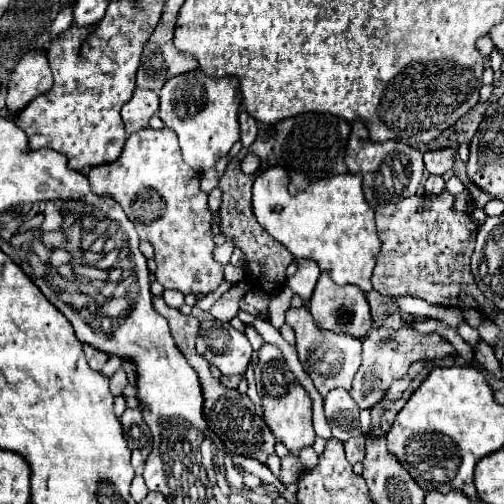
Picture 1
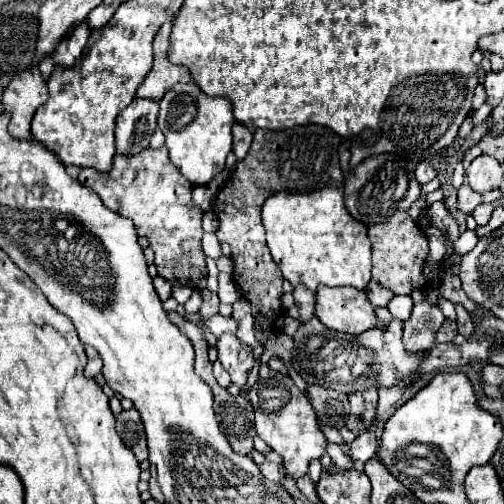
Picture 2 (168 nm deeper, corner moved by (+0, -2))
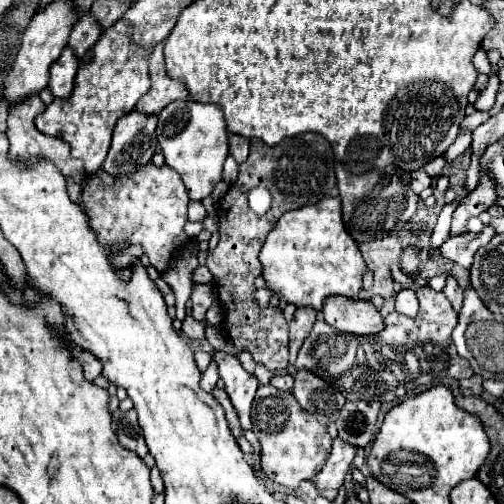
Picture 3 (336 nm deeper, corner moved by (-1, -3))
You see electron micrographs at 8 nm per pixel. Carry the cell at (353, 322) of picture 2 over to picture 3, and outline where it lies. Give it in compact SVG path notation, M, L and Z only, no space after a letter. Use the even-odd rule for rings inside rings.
M333 295L325 299L321 313L325 323L343 333L375 335L383 329L383 317L375 309L375 305L365 299L349 299L343 295Z

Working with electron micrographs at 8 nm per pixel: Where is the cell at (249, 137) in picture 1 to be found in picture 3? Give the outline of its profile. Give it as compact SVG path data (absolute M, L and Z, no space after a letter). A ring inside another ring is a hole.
M229 135L229 153L235 157L237 163L243 163L249 155L249 139L241 135Z

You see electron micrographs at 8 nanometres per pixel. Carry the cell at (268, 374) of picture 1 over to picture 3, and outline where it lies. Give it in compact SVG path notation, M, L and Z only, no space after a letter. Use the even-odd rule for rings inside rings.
M261 385L253 399L251 421L253 433L263 449L261 467L275 483L297 489L301 481L315 477L323 469L331 453L331 437L323 423L299 407L293 391L279 391L273 385Z

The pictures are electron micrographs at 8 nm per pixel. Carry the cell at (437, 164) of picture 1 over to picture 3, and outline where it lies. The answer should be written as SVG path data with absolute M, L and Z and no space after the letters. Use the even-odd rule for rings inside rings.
M417 169L417 171L411 171L411 187L413 191L419 195L423 189L427 189L431 185L431 177L423 171L423 169Z

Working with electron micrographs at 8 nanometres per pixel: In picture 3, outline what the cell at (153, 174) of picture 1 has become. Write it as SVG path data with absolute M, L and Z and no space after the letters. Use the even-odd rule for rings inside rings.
M147 163L129 177L113 177L101 169L91 177L85 177L81 201L89 211L91 225L101 243L113 249L127 241L131 245L141 243L145 255L149 255L151 265L159 273L167 269L173 251L181 251L193 243L193 237L183 231L183 225L187 223L189 195L181 177L177 177L169 165L157 167L155 163Z

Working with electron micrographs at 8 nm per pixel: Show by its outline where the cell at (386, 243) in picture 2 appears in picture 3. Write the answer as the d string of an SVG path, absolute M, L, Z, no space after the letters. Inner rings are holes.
M387 235L381 239L373 239L369 243L363 243L361 253L367 261L367 267L373 271L375 275L375 283L371 289L363 289L357 297L359 299L371 299L373 295L381 295L383 299L391 299L395 295L393 289L393 275L391 275L391 263L401 263L401 255L403 255L403 243L399 239L399 235Z

